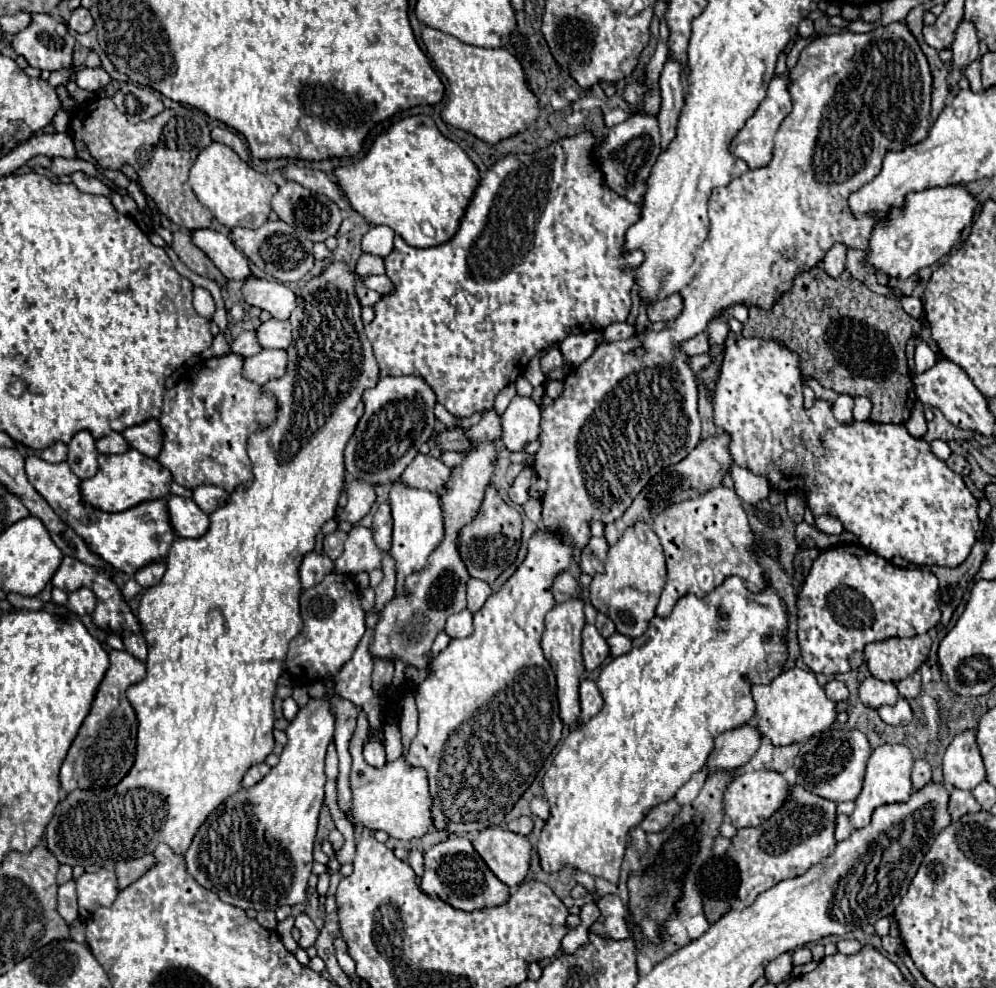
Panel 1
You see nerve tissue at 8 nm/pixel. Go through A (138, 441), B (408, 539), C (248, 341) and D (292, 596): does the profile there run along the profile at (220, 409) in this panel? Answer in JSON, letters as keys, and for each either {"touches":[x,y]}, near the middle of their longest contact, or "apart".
{"A":{"touches":[162,438]},"B":"apart","C":{"touches":[238,353]},"D":{"touches":[252,433]}}

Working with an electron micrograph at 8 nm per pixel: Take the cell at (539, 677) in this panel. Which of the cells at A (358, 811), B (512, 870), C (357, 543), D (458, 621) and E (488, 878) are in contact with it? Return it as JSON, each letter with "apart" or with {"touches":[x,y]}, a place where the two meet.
{"A":{"touches":[419,765]},"B":{"touches":[484,828]},"C":"apart","D":{"touches":[471,633]},"E":{"touches":[461,835]}}

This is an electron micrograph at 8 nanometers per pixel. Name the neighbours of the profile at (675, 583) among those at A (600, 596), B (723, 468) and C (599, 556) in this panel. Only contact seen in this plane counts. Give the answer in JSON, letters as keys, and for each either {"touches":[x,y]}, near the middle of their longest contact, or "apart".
{"A":{"touches":[665,565]},"B":{"touches":[684,500]},"C":"apart"}

